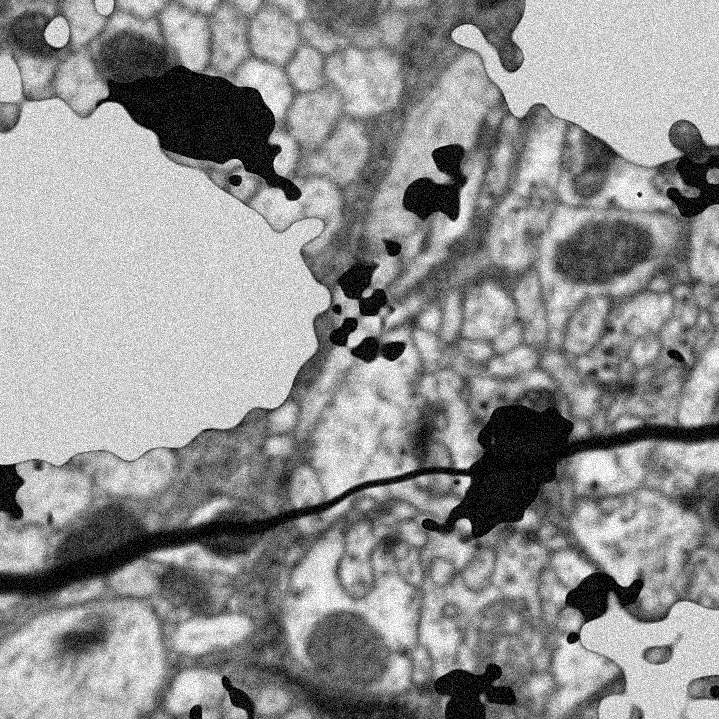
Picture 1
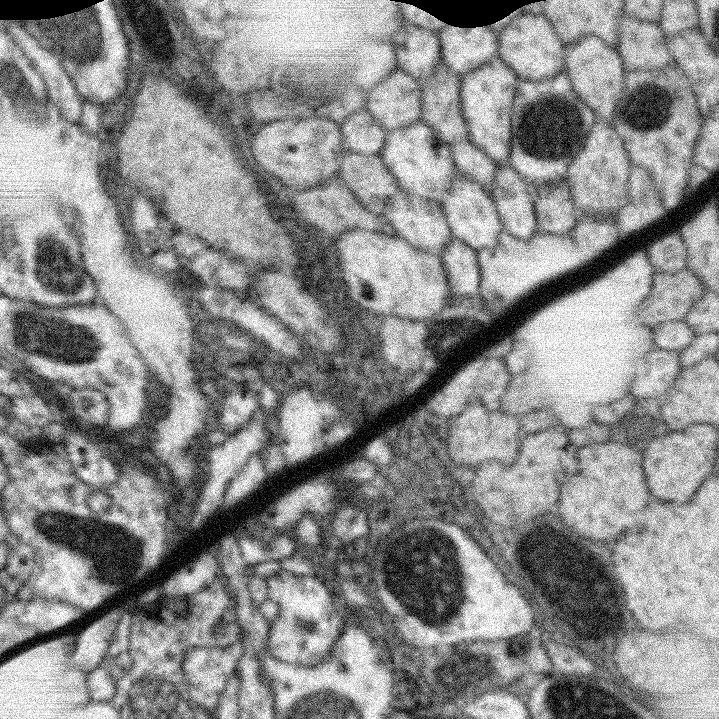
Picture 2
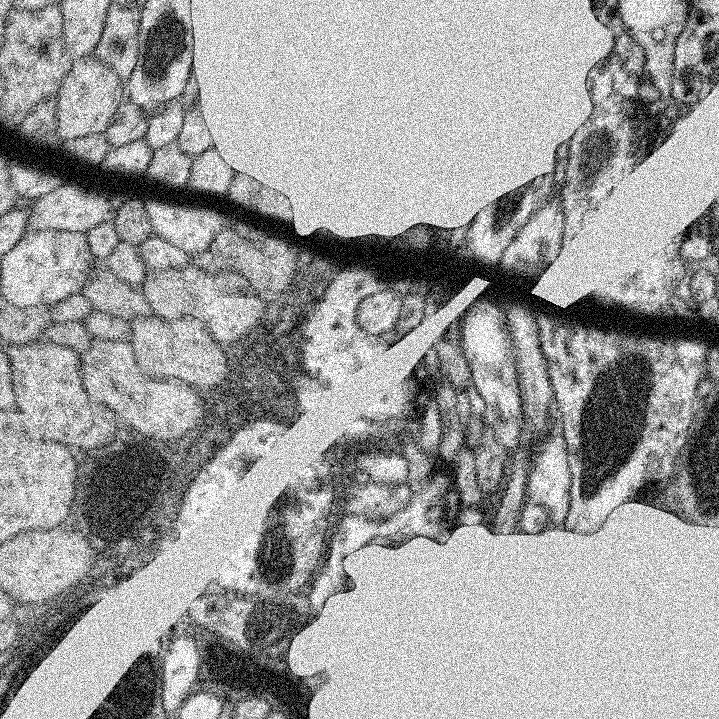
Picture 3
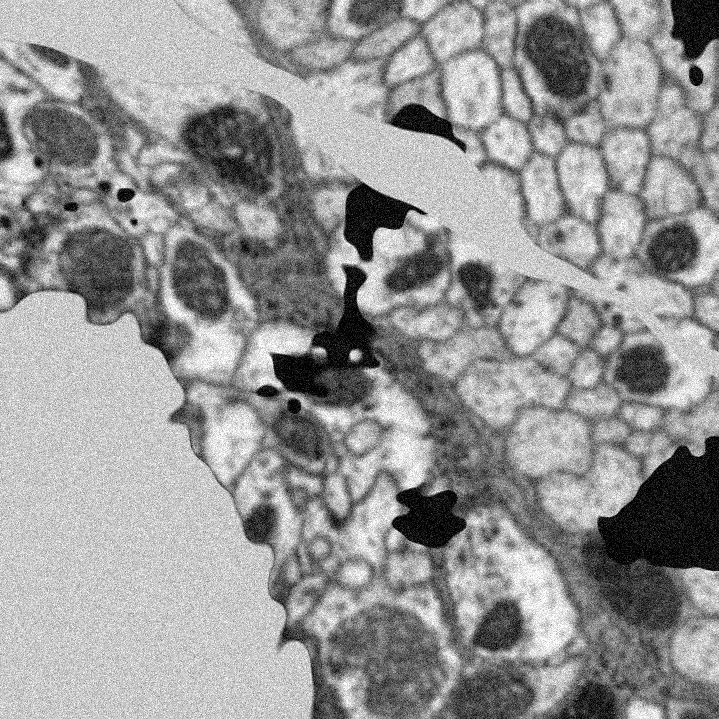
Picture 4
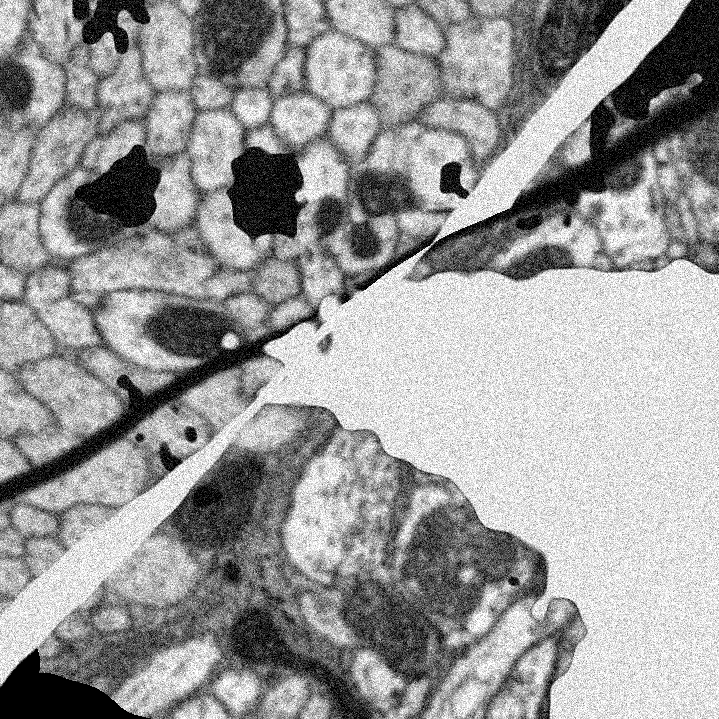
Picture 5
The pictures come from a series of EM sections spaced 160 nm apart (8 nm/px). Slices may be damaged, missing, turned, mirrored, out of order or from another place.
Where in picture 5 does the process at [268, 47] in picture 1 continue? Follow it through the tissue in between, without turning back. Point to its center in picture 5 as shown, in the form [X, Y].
[355, 11]

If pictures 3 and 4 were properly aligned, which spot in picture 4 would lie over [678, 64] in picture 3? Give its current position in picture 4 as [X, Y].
[3, 214]

